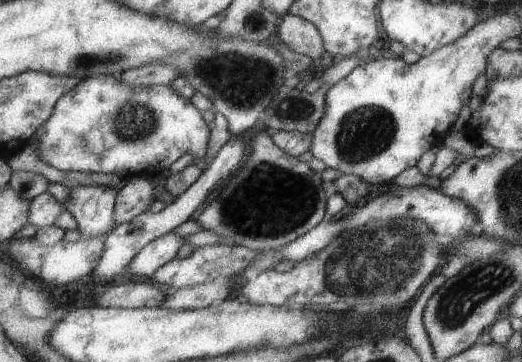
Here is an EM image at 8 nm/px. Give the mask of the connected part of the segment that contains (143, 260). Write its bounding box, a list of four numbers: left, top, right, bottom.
[129,232,185,278]

